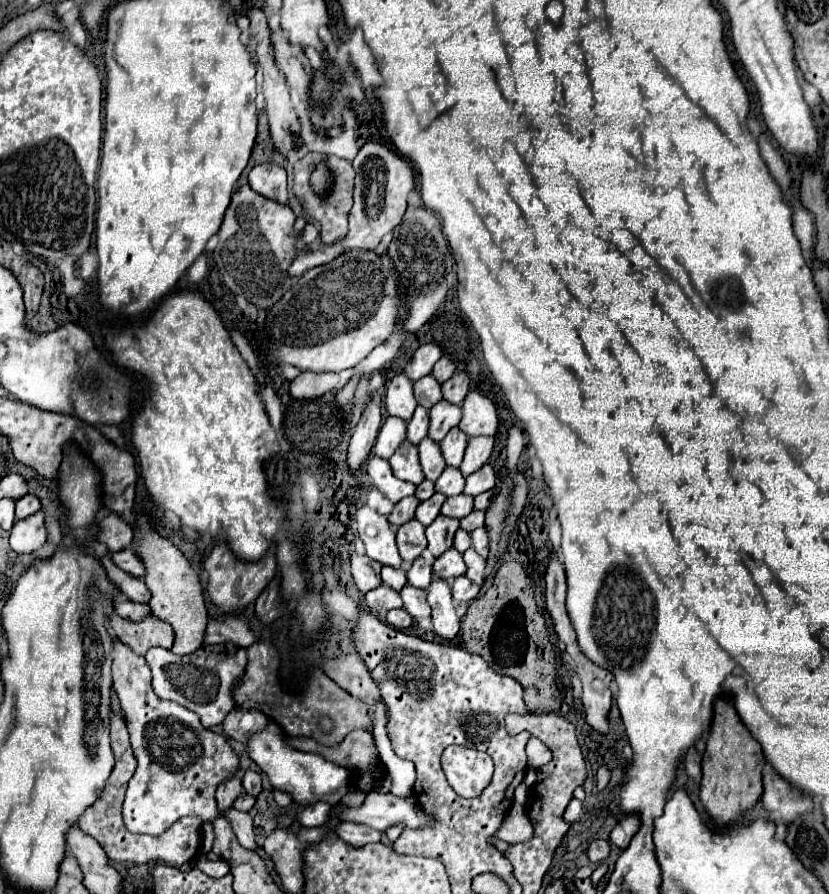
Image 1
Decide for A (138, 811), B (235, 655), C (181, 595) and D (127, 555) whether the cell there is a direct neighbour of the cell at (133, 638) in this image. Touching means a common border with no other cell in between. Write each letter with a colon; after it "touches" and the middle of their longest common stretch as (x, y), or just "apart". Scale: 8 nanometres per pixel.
A: touches (129, 647)
B: touches (157, 647)
C: touches (169, 624)
D: apart

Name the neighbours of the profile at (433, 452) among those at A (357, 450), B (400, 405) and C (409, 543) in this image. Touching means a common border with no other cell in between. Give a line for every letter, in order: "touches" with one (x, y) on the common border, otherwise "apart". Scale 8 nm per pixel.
A: apart
B: apart
C: apart

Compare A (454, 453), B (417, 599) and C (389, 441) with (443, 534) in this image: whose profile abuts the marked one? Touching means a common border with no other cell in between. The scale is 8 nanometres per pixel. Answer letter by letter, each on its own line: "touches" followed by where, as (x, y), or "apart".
A: apart
B: apart
C: apart

